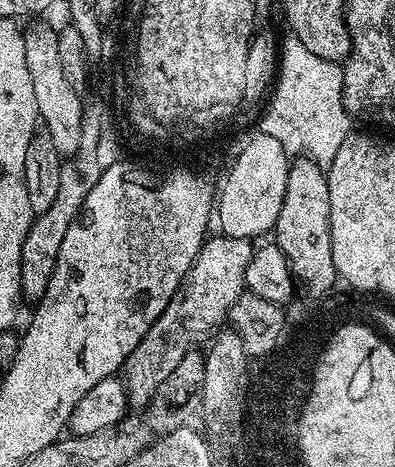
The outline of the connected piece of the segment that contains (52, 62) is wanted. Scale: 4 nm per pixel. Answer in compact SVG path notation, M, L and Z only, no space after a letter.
M33 19L24 26L25 50L27 51L27 71L31 74L31 87L35 90L35 103L40 124L55 142L55 151L72 155L79 147L79 135L83 131L82 94L71 87L62 70L59 59L58 30L48 25L45 19Z

